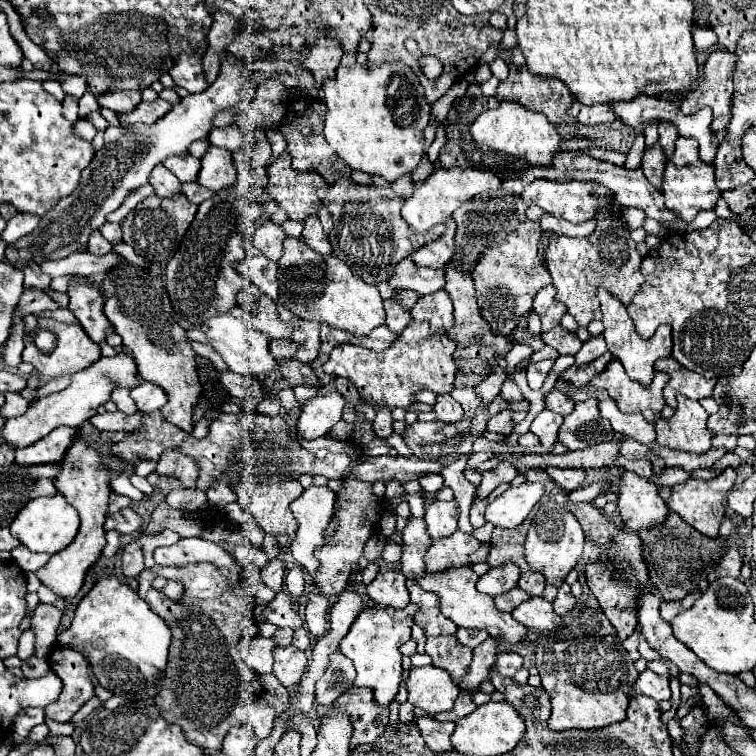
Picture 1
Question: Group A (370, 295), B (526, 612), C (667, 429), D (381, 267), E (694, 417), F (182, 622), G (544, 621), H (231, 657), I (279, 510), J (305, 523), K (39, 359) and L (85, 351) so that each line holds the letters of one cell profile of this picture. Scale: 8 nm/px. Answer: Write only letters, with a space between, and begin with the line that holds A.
A
B G
C E
D
F H
I
J
K L

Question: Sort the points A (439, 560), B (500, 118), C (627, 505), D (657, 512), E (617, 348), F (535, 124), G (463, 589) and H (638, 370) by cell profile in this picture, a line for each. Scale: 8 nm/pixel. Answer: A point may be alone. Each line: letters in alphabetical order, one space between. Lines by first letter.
A
B F
C D
E H
G

